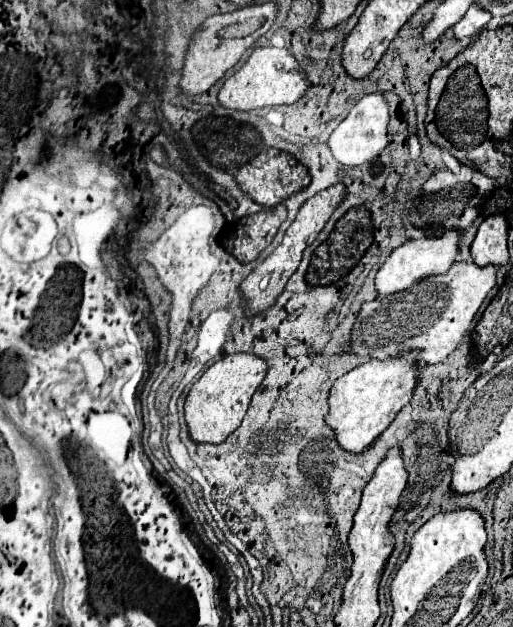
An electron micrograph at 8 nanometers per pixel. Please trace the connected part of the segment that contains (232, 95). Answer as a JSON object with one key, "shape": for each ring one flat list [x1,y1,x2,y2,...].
{"shape":[[255,47,253,53,247,57,247,61,231,77,225,79,223,87,219,89,219,103,235,111,253,111,261,107,291,105,299,101,305,91,307,91,307,77,287,49]]}

